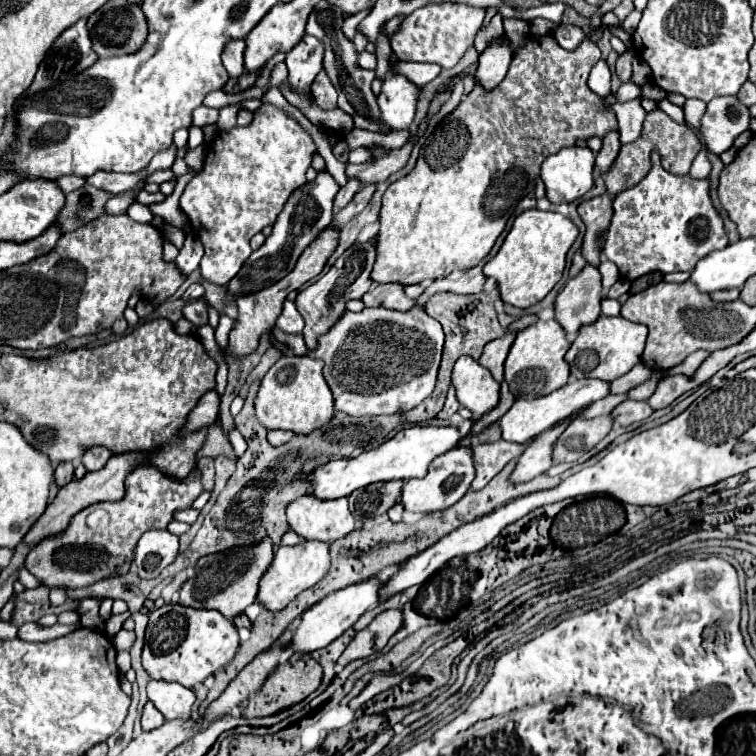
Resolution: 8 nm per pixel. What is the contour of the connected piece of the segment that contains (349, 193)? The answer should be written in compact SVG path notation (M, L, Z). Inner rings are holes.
M350 179L350 181L338 191L338 195L336 195L336 199L334 199L334 209L342 209L342 207L346 207L346 205L352 201L352 197L356 195L356 191L358 191L360 187L362 187L362 185L360 185L358 181Z

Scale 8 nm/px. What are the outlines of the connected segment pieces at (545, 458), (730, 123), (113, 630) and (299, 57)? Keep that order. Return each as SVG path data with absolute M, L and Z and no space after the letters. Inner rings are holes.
M568 423L556 425L554 429L548 429L546 433L540 433L534 443L520 455L516 469L510 473L510 483L526 483L534 479L536 475L546 473L552 467L552 445L558 439L558 435L566 429Z
M718 97L708 103L702 117L700 135L704 139L706 151L720 155L732 147L734 139L746 131L750 125L748 107L736 97Z
M128 610L119 615L112 615L105 623L107 636L114 637L122 629L124 621L129 617L131 617L131 613Z
M304 35L304 39L286 55L288 65L288 85L294 93L310 99L312 97L312 83L316 75L322 71L322 43L316 37Z

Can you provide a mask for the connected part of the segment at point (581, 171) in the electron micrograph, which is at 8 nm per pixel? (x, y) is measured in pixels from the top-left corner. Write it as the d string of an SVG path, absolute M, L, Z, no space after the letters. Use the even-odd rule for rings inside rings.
M564 147L542 163L540 179L546 185L546 197L558 203L560 197L574 201L592 187L594 153L588 147Z

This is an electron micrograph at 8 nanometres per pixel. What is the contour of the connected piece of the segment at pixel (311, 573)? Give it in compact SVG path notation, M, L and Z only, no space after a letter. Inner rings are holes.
M304 539L302 543L298 543L294 547L278 547L268 573L264 573L264 577L260 581L260 591L258 591L260 603L270 611L280 611L298 593L316 585L328 571L330 571L330 543Z

